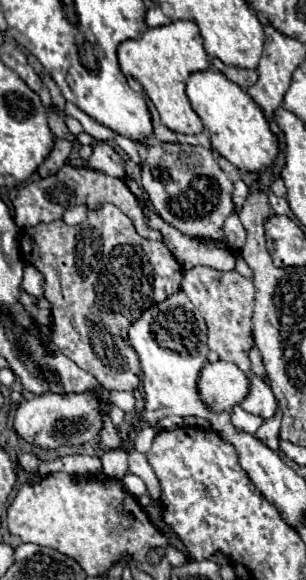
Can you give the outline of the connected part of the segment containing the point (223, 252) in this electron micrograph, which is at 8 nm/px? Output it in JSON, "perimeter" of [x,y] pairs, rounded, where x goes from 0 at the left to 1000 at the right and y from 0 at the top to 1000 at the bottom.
{"perimeter":[[[451,341],[451,352],[458,352],[458,362],[471,366],[484,393],[529,400],[536,421],[556,428],[556,434],[569,438],[569,445],[588,452],[595,462],[686,459],[686,462],[732,466],[732,469],[752,469],[771,462],[771,445],[758,441],[745,428],[719,428],[706,421],[621,410],[595,403],[588,397],[562,393],[556,386],[542,386],[536,379],[523,379],[523,372],[497,359],[484,359],[471,345]]]}

